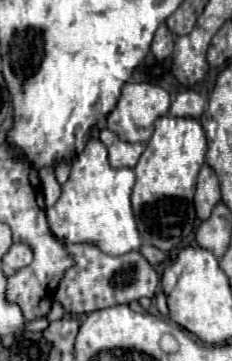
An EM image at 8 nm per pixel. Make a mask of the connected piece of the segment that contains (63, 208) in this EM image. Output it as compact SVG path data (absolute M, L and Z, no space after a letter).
M89 139L83 153L79 153L71 163L71 175L61 187L59 201L47 209L51 231L65 243L97 245L107 255L125 255L129 251L141 249L143 239L137 231L129 199L133 183L133 169L113 169L107 161L105 145L99 139Z

